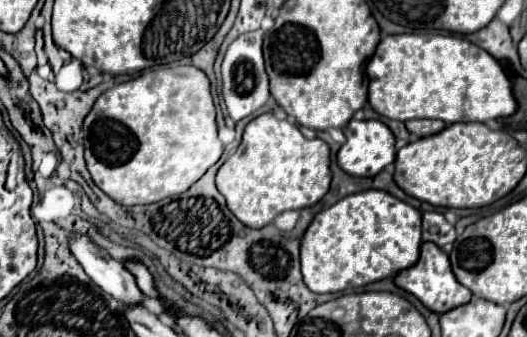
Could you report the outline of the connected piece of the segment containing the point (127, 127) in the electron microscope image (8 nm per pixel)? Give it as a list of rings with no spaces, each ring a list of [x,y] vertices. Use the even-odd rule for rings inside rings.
[[[193,66],[145,70],[141,76],[103,92],[83,122],[85,160],[93,182],[123,206],[153,204],[191,188],[219,158],[223,142],[217,136],[215,106],[205,72]]]

